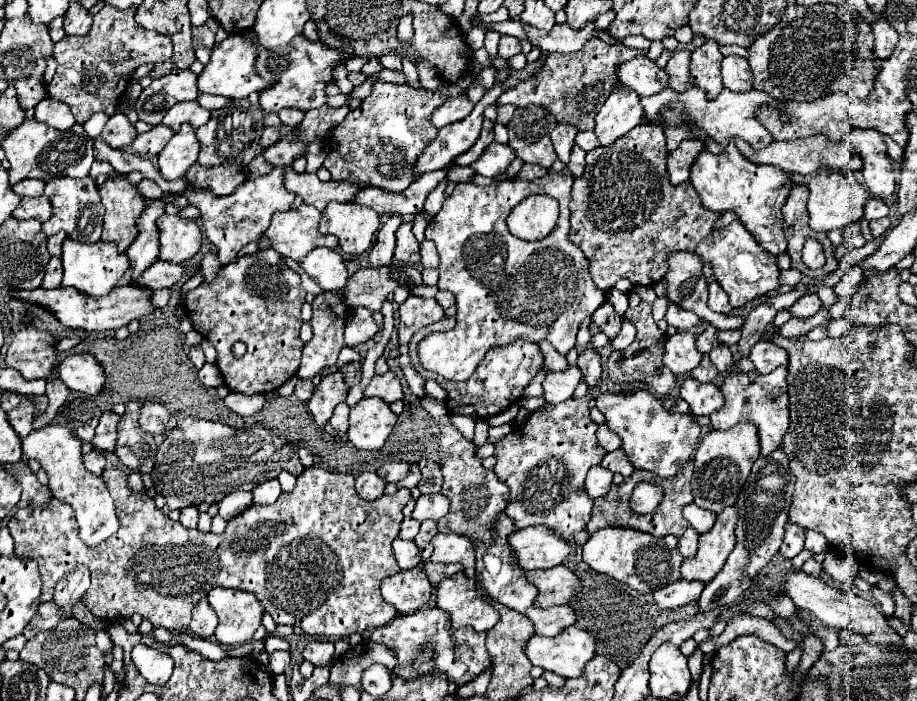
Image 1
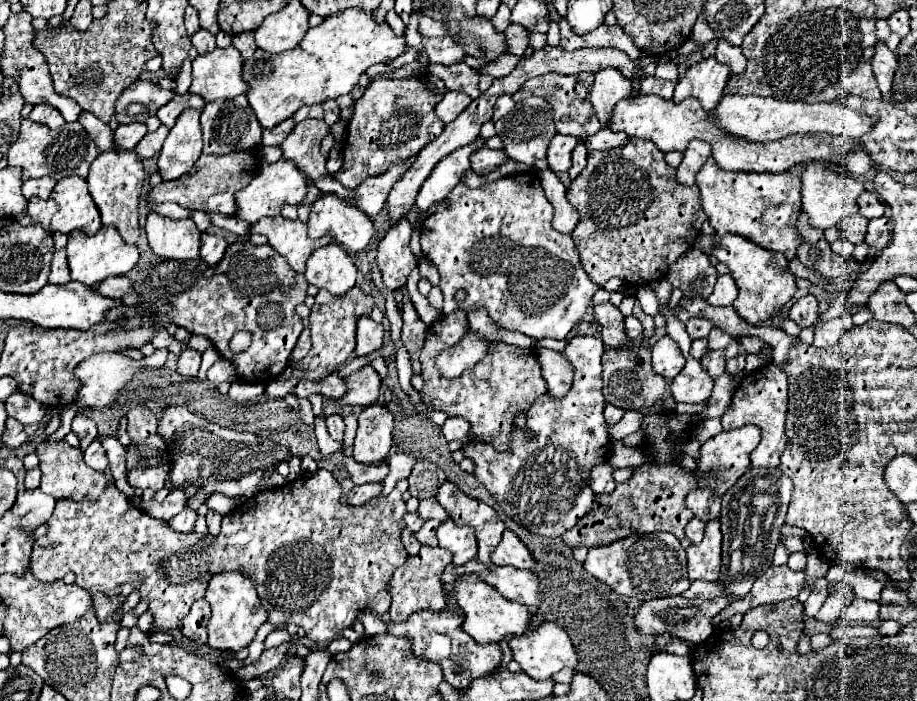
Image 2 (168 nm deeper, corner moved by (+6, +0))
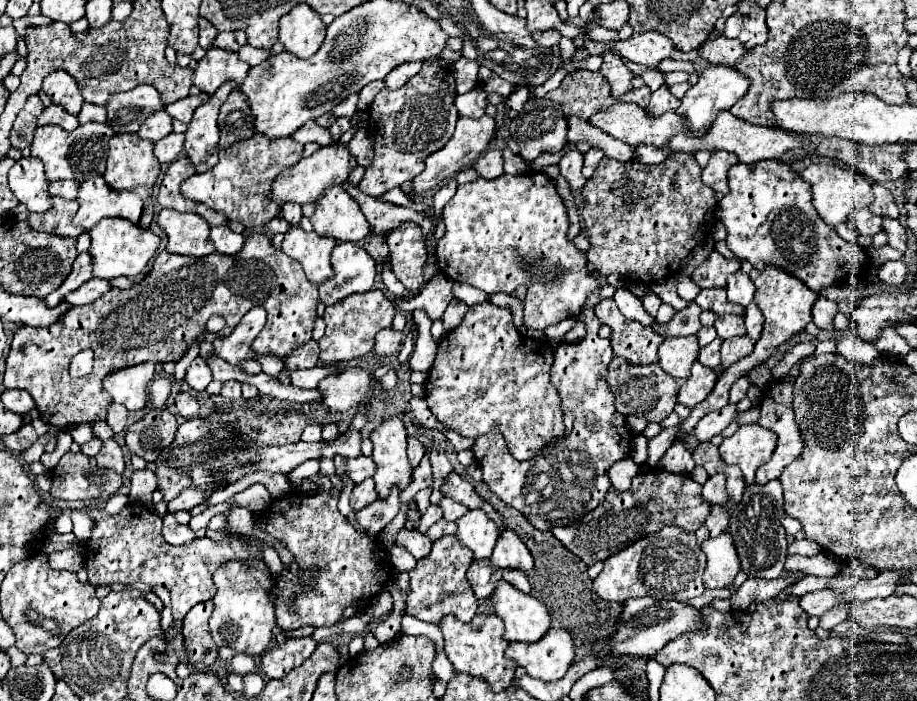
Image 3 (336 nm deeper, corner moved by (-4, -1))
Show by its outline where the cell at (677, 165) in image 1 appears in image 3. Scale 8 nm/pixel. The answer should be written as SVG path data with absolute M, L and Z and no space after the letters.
M716 151L710 157L710 163L702 169L702 181L720 193L730 193L728 189L728 171L732 165L740 163L738 157L730 151Z

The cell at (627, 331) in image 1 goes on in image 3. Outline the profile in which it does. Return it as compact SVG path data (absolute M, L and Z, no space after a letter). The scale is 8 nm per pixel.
M690 301L688 307L684 307L682 311L676 311L676 315L668 323L654 323L654 329L658 329L664 337L694 335L702 327L700 313L702 309L694 301Z

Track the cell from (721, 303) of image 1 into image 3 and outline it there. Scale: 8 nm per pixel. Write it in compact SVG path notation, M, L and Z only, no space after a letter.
M736 271L728 277L728 285L726 285L726 293L728 293L728 299L736 305L742 305L746 307L752 299L754 299L754 283L750 281L750 277L742 271Z

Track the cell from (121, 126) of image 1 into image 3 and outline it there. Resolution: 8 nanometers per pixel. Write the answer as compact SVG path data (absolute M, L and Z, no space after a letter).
M164 109L148 115L148 119L142 123L142 127L138 131L138 135L142 139L154 141L154 143L160 141L162 137L170 135L170 133L172 133L172 117Z

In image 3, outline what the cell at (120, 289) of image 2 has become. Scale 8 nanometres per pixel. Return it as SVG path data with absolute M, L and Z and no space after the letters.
M94 277L94 279L90 279L90 281L86 281L84 285L80 285L74 293L68 293L62 301L68 303L70 307L86 305L86 303L92 303L92 301L100 299L106 291L110 291L110 283Z

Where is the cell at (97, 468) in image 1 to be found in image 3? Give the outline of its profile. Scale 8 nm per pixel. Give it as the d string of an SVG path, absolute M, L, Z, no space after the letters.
M114 439L104 441L104 445L102 445L100 453L96 455L96 461L98 461L98 465L102 465L102 467L114 469L116 473L124 473L124 467L126 467L122 447L120 447Z

